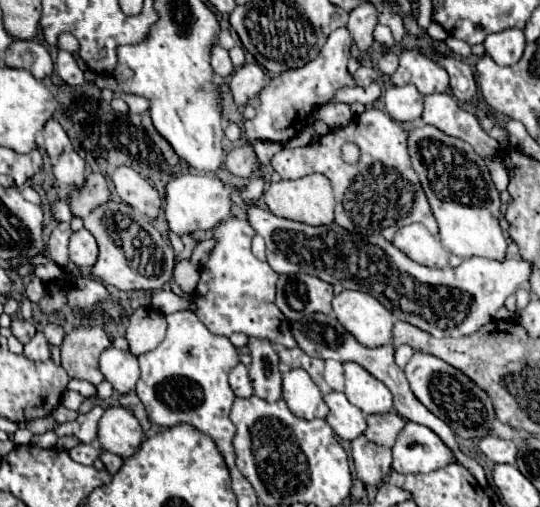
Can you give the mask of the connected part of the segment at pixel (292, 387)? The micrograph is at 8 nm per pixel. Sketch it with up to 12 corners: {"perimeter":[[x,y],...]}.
{"perimeter":[[302,369],[282,373],[282,399],[296,417],[324,419],[328,407]]}

